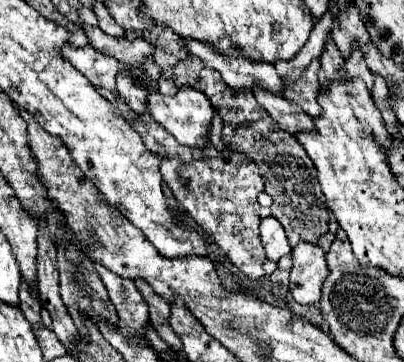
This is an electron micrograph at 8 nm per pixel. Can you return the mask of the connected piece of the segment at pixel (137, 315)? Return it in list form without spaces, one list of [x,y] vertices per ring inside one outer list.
[[[94,262],[94,268],[108,288],[110,302],[114,304],[116,314],[118,314],[118,328],[122,328],[122,332],[132,330],[136,336],[144,338],[148,308],[146,308],[144,298],[136,290],[134,282],[110,272],[100,262]]]

